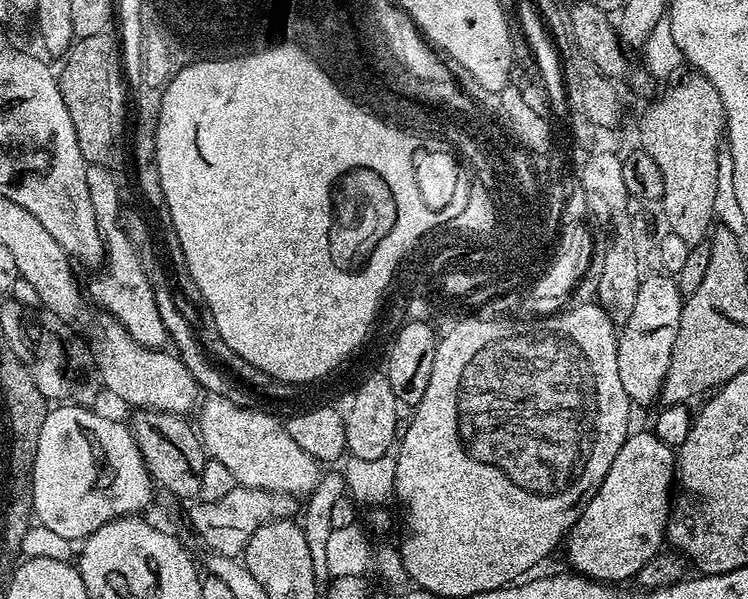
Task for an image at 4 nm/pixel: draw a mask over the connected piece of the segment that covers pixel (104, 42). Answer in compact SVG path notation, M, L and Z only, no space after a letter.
M103 32L90 38L79 38L73 43L63 61L64 69L59 69L58 79L62 102L70 110L70 122L74 122L74 134L78 134L78 150L82 150L85 164L111 165L111 160L120 152L120 143L125 143L124 115L130 112L130 96L126 91L125 65L122 63L122 48L117 37Z

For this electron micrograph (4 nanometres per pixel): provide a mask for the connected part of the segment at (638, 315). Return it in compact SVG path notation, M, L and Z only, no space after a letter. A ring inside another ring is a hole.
M667 274L659 275L645 275L641 279L634 310L619 329L616 342L618 378L622 378L622 390L626 390L628 399L636 406L648 404L661 395L684 304L680 287L677 286L675 279Z

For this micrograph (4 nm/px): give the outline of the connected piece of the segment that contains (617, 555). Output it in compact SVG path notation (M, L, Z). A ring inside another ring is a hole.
M633 431L628 437L628 441L622 446L622 450L618 450L618 458L614 458L614 462L610 465L610 470L606 470L606 478L602 478L600 489L594 494L594 498L590 498L590 502L582 510L582 514L576 519L576 524L569 530L566 537L566 548L568 544L568 560L572 563L571 571L581 576L586 576L590 580L598 580L601 582L620 582L616 580L631 581L640 571L642 566L646 566L646 562L650 562L650 558L654 558L656 553L661 551L666 544L666 533L668 530L668 513L670 505L674 499L674 477L676 476L676 456L673 449L663 444L656 436L655 431L648 432Z

